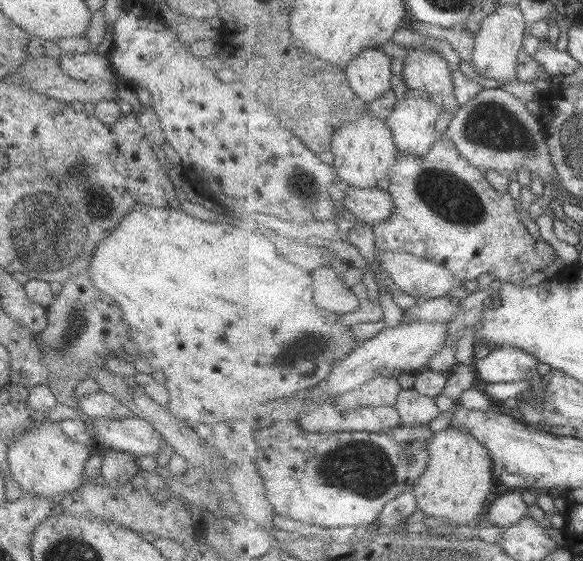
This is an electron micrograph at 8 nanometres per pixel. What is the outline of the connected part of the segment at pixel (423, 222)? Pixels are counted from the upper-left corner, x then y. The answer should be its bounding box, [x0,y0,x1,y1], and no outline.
[373,139,556,285]

